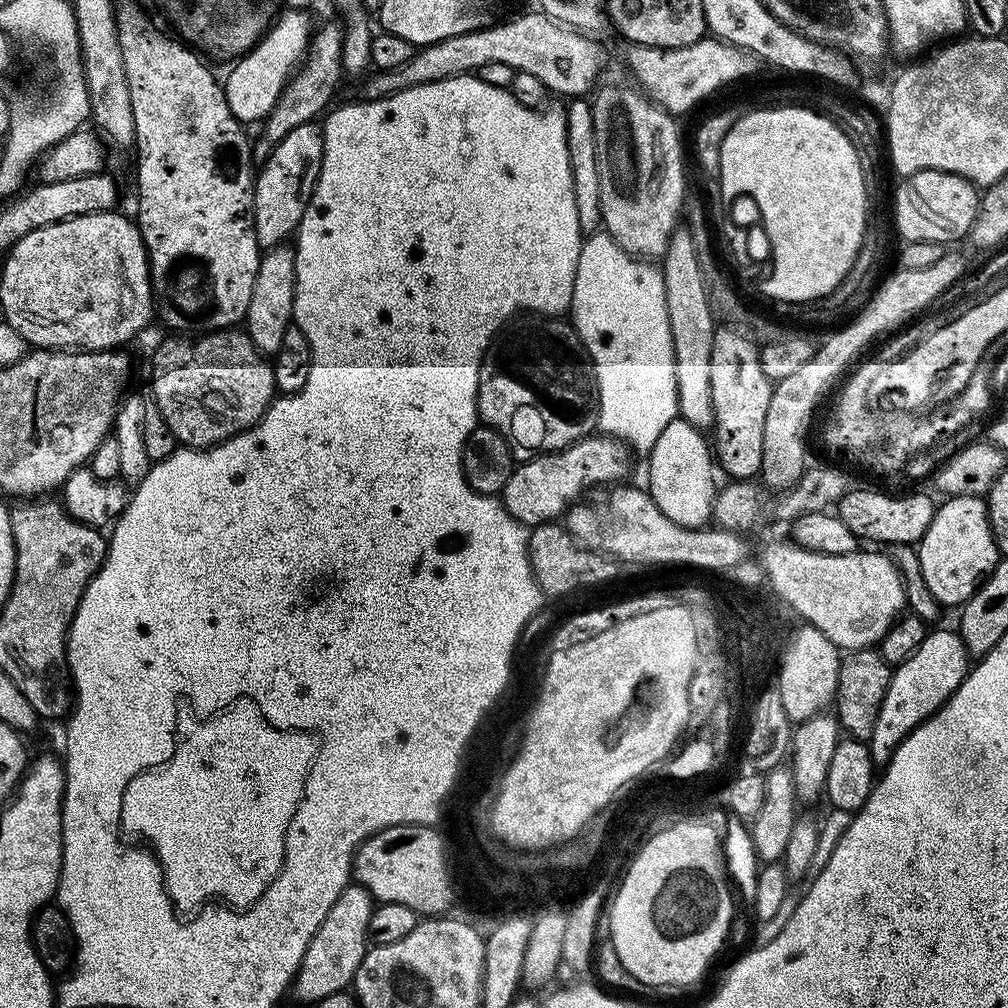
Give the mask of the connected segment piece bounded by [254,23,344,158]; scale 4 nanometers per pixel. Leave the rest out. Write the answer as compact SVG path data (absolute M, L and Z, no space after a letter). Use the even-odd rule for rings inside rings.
M339 23L324 24L321 28L319 25L313 31L304 63L292 73L291 80L284 87L284 92L280 96L280 101L273 106L272 111L263 121L263 124L265 123L264 133L261 134L260 141L255 141L254 144L254 152L257 157L267 157L272 147L278 142L282 142L282 138L286 138L286 134L290 134L290 130L294 130L294 126L302 126L315 121L316 115L320 111L323 113L333 103L333 101L331 102L332 95L335 94L336 87L340 84L340 76L342 77L340 55L343 45L344 30Z

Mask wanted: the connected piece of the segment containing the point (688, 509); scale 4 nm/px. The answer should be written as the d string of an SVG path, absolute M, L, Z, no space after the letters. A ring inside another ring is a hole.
M674 419L660 434L654 446L647 453L648 484L646 491L652 501L674 522L683 528L697 530L705 527L704 523L712 520L712 509L716 502L718 483L714 467L714 452L704 441L705 433L695 428L690 422Z

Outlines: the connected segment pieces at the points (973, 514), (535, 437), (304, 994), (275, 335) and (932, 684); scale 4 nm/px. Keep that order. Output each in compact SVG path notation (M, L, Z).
M958 495L943 502L937 507L935 518L916 549L925 585L932 596L943 607L956 608L968 602L1002 557L993 538L988 505L983 497Z
M528 314L525 317L525 320L516 318L505 324L489 344L480 364L476 411L479 419L487 427L501 432L517 453L559 452L577 444L597 427L600 400L595 367L579 334L567 319L564 321L552 314Z
M355 882L349 883L348 887L342 890L342 894L338 894L338 902L334 902L334 906L330 906L330 914L326 914L326 918L322 918L322 926L318 926L318 930L314 934L314 938L310 938L310 946L306 946L306 954L300 963L300 969L296 971L296 979L294 981L294 993L304 1004L319 1005L321 1000L327 996L338 996L345 991L344 988L353 983L356 979L356 971L358 966L362 966L364 954L370 947L370 933L368 927L372 921L372 913L374 911L374 901L363 886Z
M291 247L269 248L260 257L258 274L254 278L254 294L250 294L248 313L242 324L250 342L265 358L275 357L282 346L288 325L293 323L292 307L296 297L296 254Z
M929 631L922 646L918 646L918 650L914 650L906 662L895 665L886 698L882 698L882 710L878 710L878 722L874 722L872 738L867 741L872 760L878 766L888 765L896 753L896 747L919 724L929 720L947 704L970 671L970 657L959 631L936 631Z

